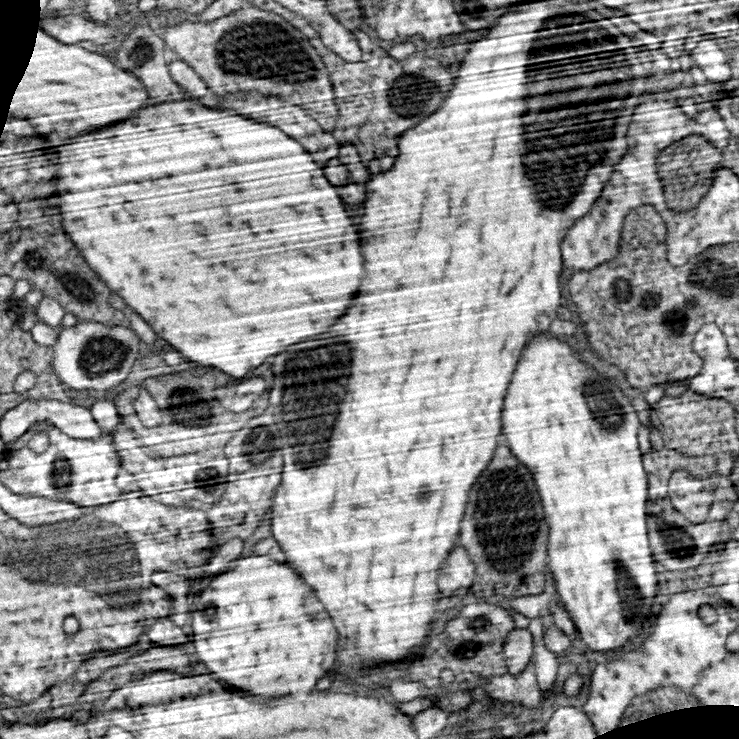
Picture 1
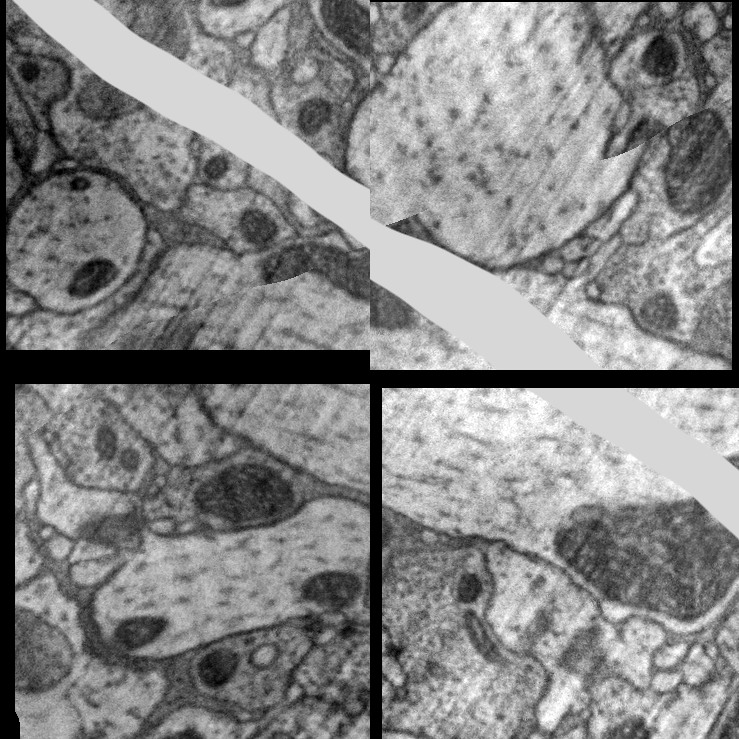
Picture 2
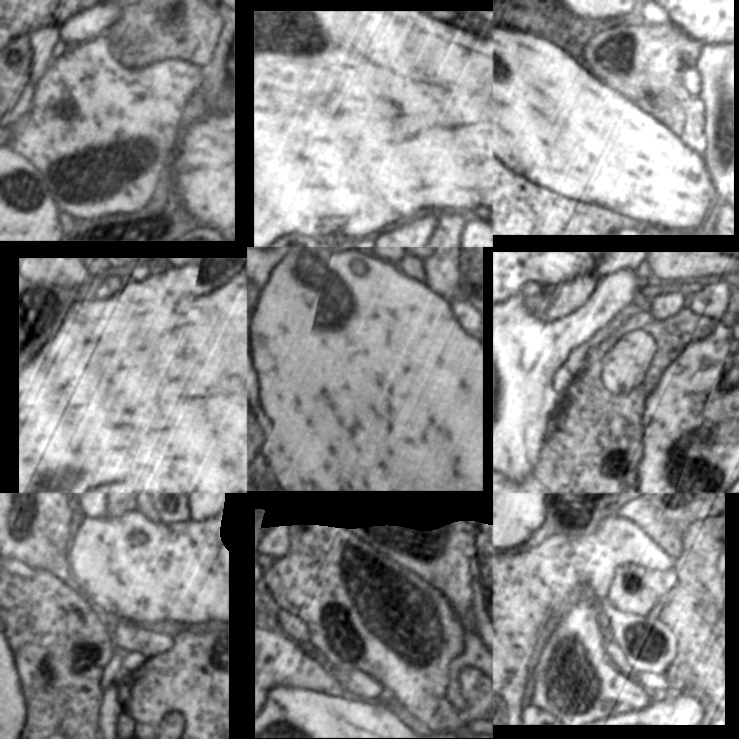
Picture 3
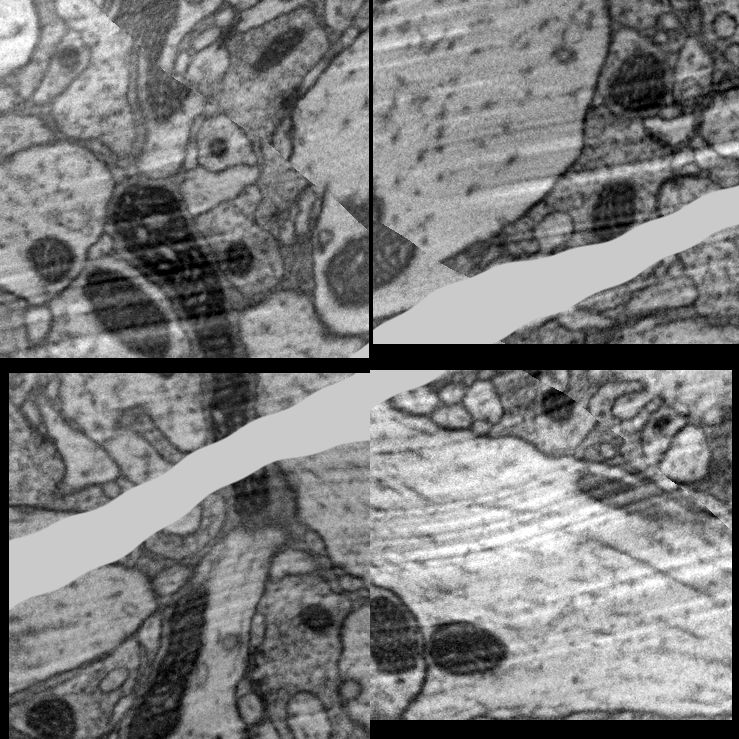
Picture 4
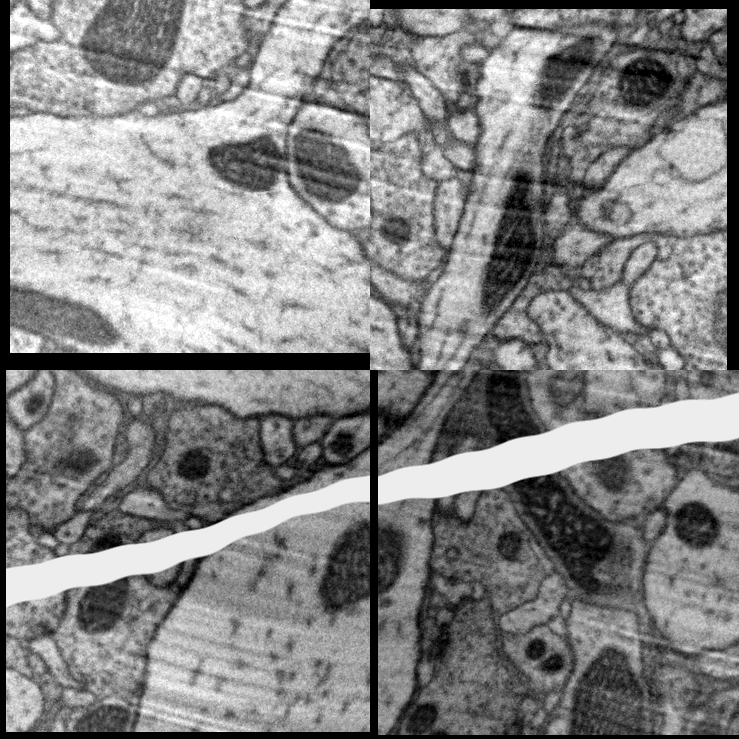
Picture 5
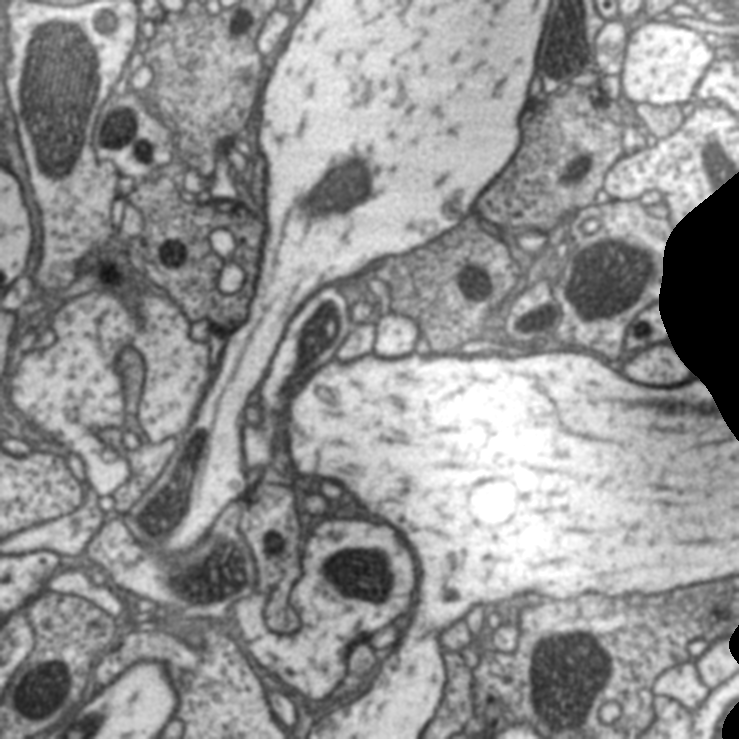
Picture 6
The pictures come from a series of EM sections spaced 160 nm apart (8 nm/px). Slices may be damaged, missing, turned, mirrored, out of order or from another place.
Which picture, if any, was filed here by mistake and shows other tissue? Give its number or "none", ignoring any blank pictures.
none

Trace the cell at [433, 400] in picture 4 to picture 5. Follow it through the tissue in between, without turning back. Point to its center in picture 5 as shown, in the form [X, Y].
[347, 438]

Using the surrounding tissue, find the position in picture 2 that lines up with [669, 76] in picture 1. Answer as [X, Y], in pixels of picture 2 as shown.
[682, 642]

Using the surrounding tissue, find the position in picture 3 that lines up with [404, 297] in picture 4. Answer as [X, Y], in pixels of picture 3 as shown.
[370, 277]

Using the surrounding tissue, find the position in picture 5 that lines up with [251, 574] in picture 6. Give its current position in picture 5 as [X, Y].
[420, 205]

